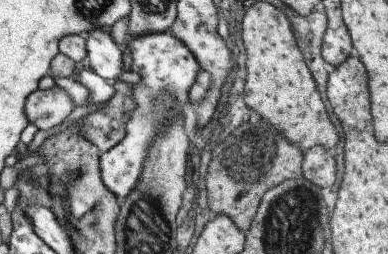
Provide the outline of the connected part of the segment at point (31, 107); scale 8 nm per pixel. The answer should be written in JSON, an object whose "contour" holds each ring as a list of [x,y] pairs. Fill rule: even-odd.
{"contour":[[[61,87],[37,89],[25,99],[25,119],[37,129],[51,129],[59,125],[73,109],[69,95]]]}

